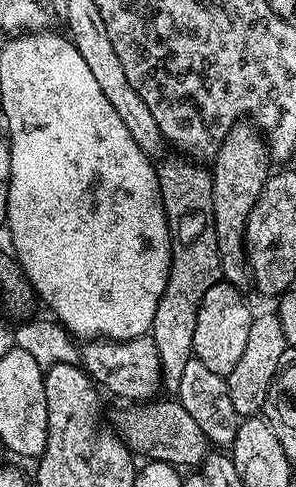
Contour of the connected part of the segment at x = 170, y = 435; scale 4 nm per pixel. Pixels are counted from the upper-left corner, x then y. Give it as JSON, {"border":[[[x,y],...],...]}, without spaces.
{"border":[[[179,399],[159,400],[125,407],[128,409],[116,416],[115,431],[128,445],[128,451],[137,457],[148,456],[144,458],[158,464],[171,464],[180,470],[195,469],[204,463],[210,451],[210,442],[206,434],[202,434],[198,422],[194,422],[194,418],[186,414]]]}

